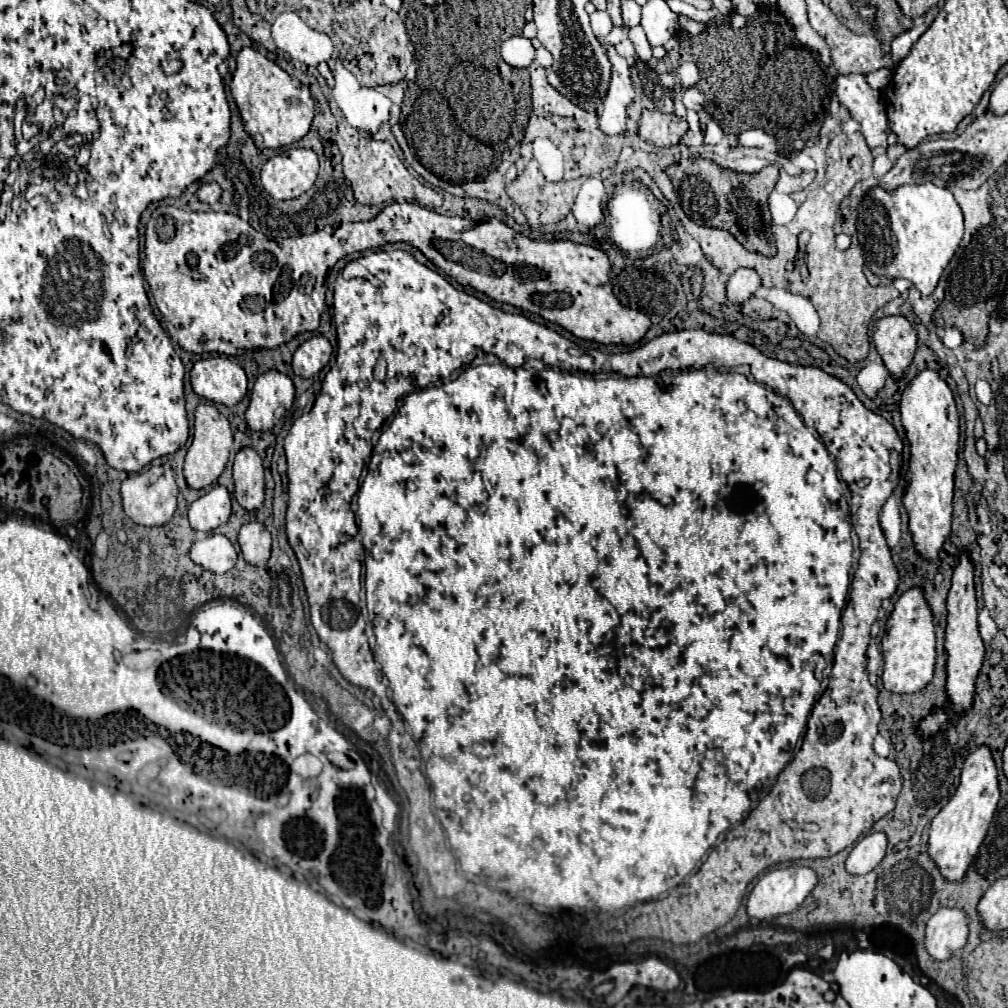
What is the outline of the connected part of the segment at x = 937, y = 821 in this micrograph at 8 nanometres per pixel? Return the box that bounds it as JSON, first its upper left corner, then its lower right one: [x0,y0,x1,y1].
[928,745,1000,881]

